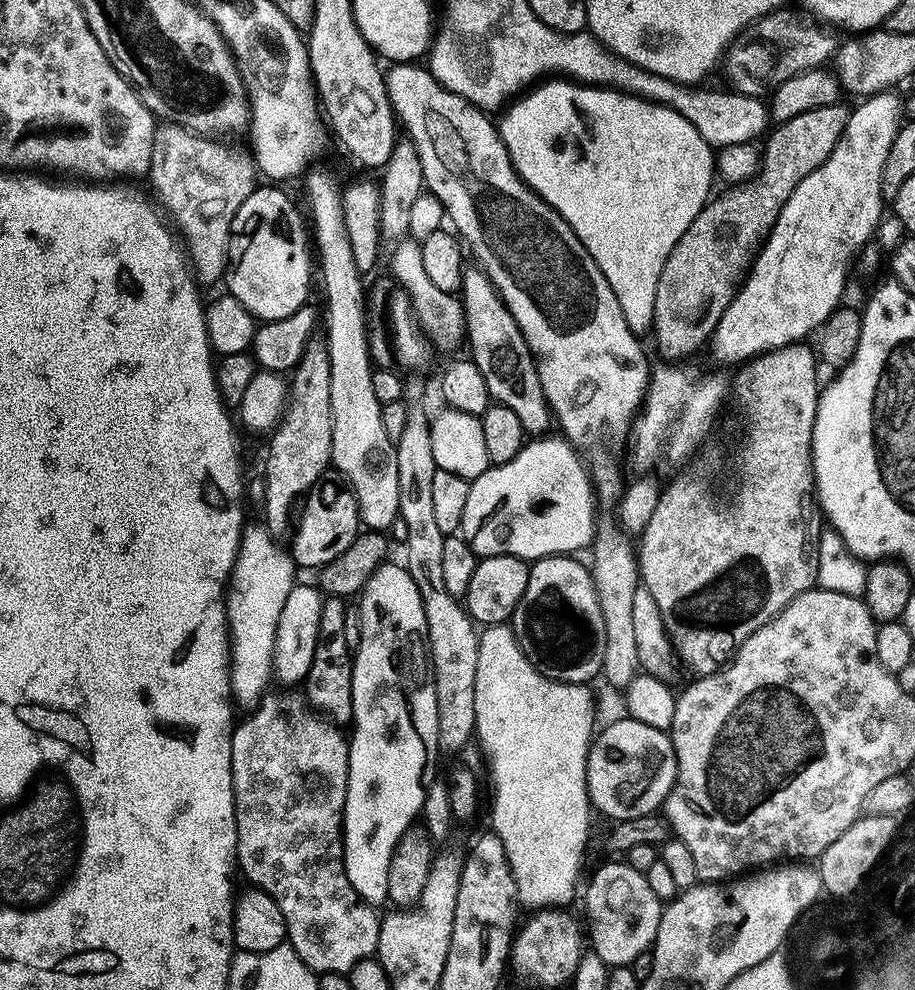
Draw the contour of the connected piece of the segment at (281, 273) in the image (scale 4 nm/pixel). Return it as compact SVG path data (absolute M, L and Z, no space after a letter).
M258 186L238 206L238 214L232 223L232 238L228 241L228 267L226 269L227 295L238 298L246 310L257 321L267 322L278 318L287 318L304 304L309 303L308 291L312 288L312 270L314 274L314 252L310 247L310 232L306 220L300 217L296 204L283 192L283 187Z

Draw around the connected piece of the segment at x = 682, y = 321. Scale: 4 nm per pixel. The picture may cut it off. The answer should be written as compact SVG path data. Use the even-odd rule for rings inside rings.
M837 102L818 109L807 110L790 118L789 121L777 123L767 133L768 145L762 148L762 159L758 175L744 183L733 184L721 196L713 195L704 209L690 222L686 234L678 238L674 250L670 250L670 258L666 258L666 266L662 266L662 274L658 278L659 298L654 302L654 318L651 335L656 336L656 348L663 359L668 362L684 362L700 347L707 345L712 339L712 332L718 326L726 306L735 298L738 285L747 273L762 241L771 232L784 201L794 194L798 182L806 178L806 174L814 174L826 158L834 150L838 138L846 130L846 122L850 115L849 105Z

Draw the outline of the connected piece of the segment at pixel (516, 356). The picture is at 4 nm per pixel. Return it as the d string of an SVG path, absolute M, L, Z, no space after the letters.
M478 266L465 267L458 296L464 306L466 348L468 344L472 351L470 359L482 373L493 401L514 410L529 437L547 433L548 423L551 425L554 420L552 410L546 402L546 394L542 394L536 360L526 338L522 338L522 330L518 330L518 322L514 322L510 310L506 310L506 302L502 302L490 278Z

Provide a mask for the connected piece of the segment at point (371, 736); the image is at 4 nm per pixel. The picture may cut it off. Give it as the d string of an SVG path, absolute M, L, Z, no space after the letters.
M385 562L380 565L374 574L370 574L370 582L358 597L360 603L360 645L357 643L354 648L354 659L352 661L352 681L354 690L352 691L352 718L351 727L356 727L350 732L350 743L348 746L348 793L344 803L344 826L342 835L344 837L344 865L346 866L346 878L350 878L350 886L373 906L380 906L380 903L387 901L387 878L389 877L390 862L394 858L394 850L406 834L406 830L417 823L418 817L423 810L423 802L426 798L426 781L429 779L428 771L436 764L436 756L441 755L438 744L438 709L437 695L435 693L435 675L432 673L431 655L428 653L426 615L423 610L422 597L418 592L414 579L411 578L404 566Z

